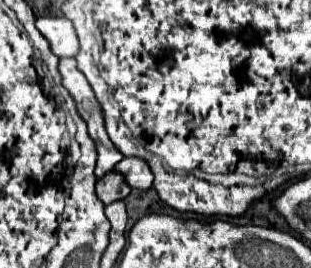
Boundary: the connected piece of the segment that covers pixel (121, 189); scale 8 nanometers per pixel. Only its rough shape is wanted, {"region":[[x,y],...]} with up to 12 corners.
{"region":[[114,169],[96,183],[104,205],[124,199],[130,189]]}

